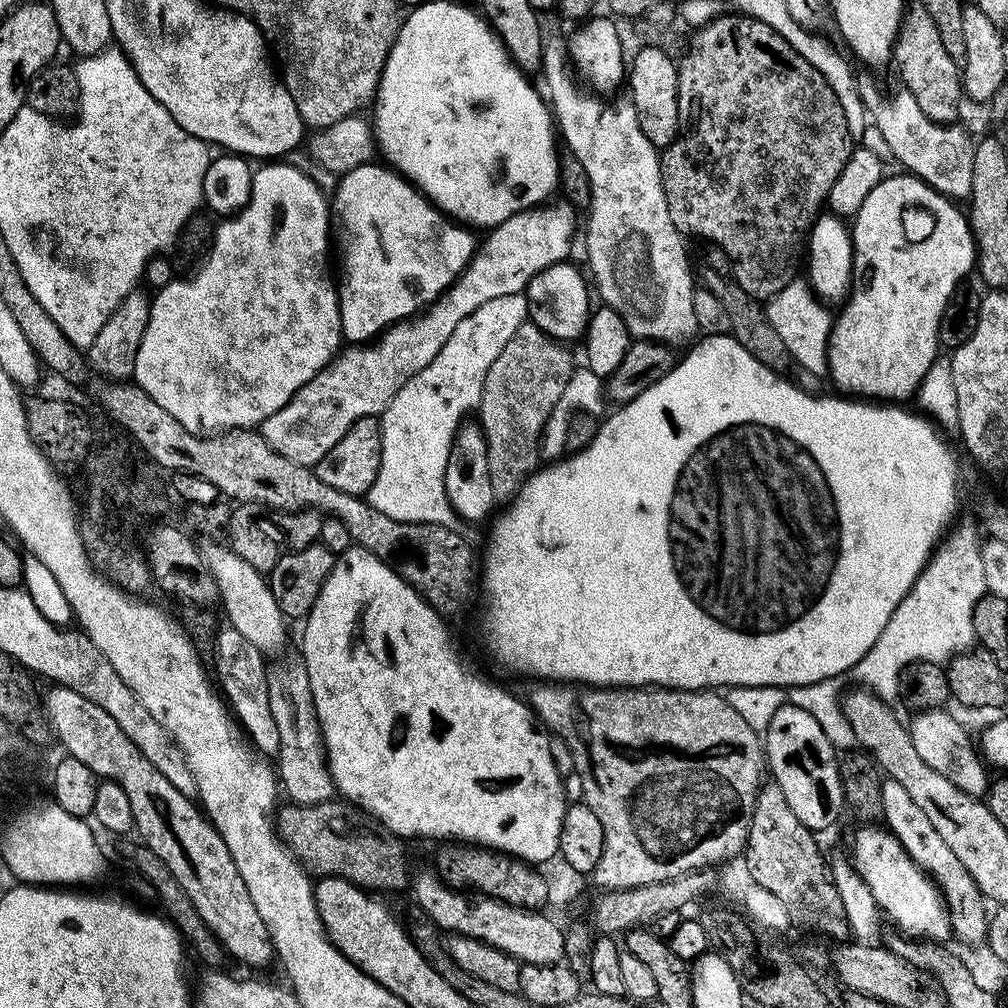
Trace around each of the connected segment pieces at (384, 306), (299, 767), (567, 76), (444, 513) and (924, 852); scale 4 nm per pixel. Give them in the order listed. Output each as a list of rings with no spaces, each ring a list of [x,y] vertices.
[[[380,162],[363,164],[354,170],[343,173],[336,184],[336,193],[330,196],[330,212],[334,217],[334,240],[340,243],[340,272],[338,268],[338,291],[340,293],[340,321],[344,331],[343,339],[349,345],[366,344],[375,341],[377,337],[388,331],[393,324],[398,324],[402,320],[410,320],[413,316],[423,313],[429,304],[440,299],[447,288],[452,287],[459,276],[464,272],[464,268],[472,261],[473,254],[478,247],[477,237],[472,237],[473,233],[465,225],[447,217],[435,204],[431,204],[419,190],[411,184],[404,176],[400,175],[395,168],[385,166]]]
[[[296,654],[285,664],[269,671],[268,693],[270,715],[274,717],[274,726],[278,726],[278,750],[274,757],[274,768],[278,773],[278,784],[283,795],[285,792],[289,796],[287,799],[297,805],[321,804],[333,799],[332,775],[328,769],[324,739],[320,733],[303,655]]]
[[[545,39],[544,52],[542,54],[542,77],[544,76],[544,88],[542,84],[542,92],[546,97],[554,117],[554,123],[558,129],[559,135],[568,143],[567,151],[578,158],[582,162],[582,167],[586,170],[586,176],[590,182],[590,190],[592,191],[592,204],[586,211],[588,217],[588,237],[585,238],[584,244],[588,247],[588,268],[592,271],[591,279],[594,281],[594,288],[600,291],[600,296],[607,307],[612,308],[620,315],[622,322],[628,328],[629,333],[638,340],[659,340],[661,344],[676,346],[679,340],[691,341],[697,335],[696,319],[694,318],[694,283],[692,284],[692,268],[688,265],[688,252],[684,249],[686,243],[685,237],[674,226],[674,222],[670,222],[670,206],[666,206],[666,194],[662,186],[662,174],[660,173],[660,157],[661,153],[650,142],[650,138],[646,138],[646,134],[642,134],[642,126],[638,126],[638,114],[634,110],[631,99],[623,98],[617,104],[603,104],[587,87],[580,88],[581,81],[574,75],[573,65],[568,59],[568,45],[562,39],[552,40]]]
[[[524,292],[518,294],[502,294],[502,298],[494,298],[491,302],[485,302],[474,310],[458,327],[454,334],[446,338],[446,346],[438,350],[438,358],[426,366],[390,402],[390,406],[379,417],[380,437],[382,438],[382,462],[378,470],[378,478],[370,486],[366,493],[368,503],[374,506],[374,510],[382,510],[386,518],[398,522],[414,522],[415,524],[447,524],[457,523],[458,517],[452,511],[452,504],[446,494],[446,466],[450,458],[452,443],[456,441],[456,432],[461,424],[465,423],[468,411],[475,409],[480,402],[482,386],[486,382],[486,370],[494,366],[494,358],[502,354],[502,346],[514,338],[514,330],[522,326],[529,319],[528,297]]]
[[[885,779],[881,786],[883,821],[890,833],[898,838],[912,861],[936,881],[949,907],[952,919],[952,930],[957,941],[973,945],[983,945],[988,935],[988,921],[990,919],[987,903],[978,890],[969,871],[962,862],[955,857],[950,846],[946,845],[942,836],[930,823],[930,818],[917,805],[898,782]]]

